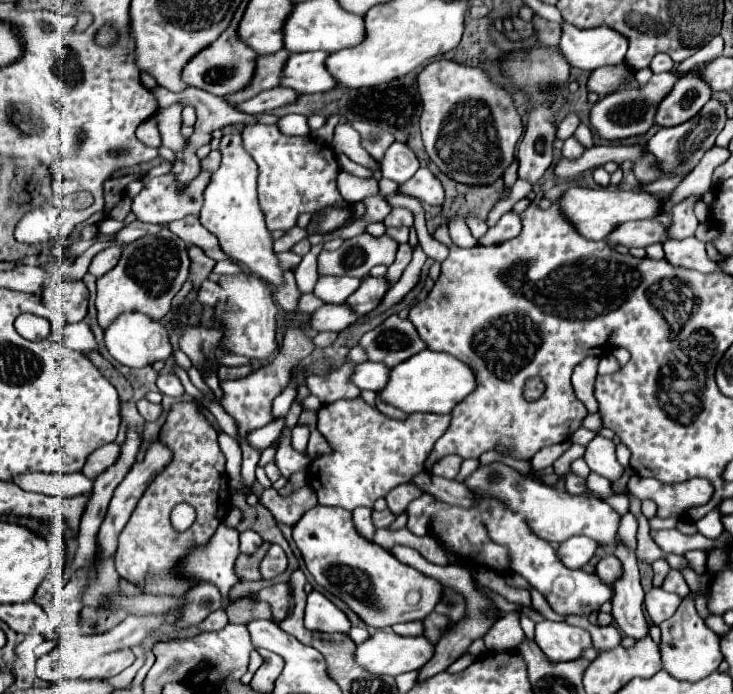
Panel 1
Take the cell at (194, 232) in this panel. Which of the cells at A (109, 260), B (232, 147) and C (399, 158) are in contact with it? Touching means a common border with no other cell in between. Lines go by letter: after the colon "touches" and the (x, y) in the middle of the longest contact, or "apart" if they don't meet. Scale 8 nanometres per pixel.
A: apart
B: touches (216, 238)
C: apart

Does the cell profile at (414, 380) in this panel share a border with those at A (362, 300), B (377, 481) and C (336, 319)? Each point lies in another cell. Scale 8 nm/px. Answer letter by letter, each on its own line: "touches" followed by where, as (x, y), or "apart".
A: apart
B: touches (429, 412)
C: apart

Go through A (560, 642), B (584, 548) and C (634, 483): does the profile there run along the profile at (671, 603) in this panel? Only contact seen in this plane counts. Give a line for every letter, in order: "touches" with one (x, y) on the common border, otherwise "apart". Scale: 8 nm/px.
A: apart
B: apart
C: apart

